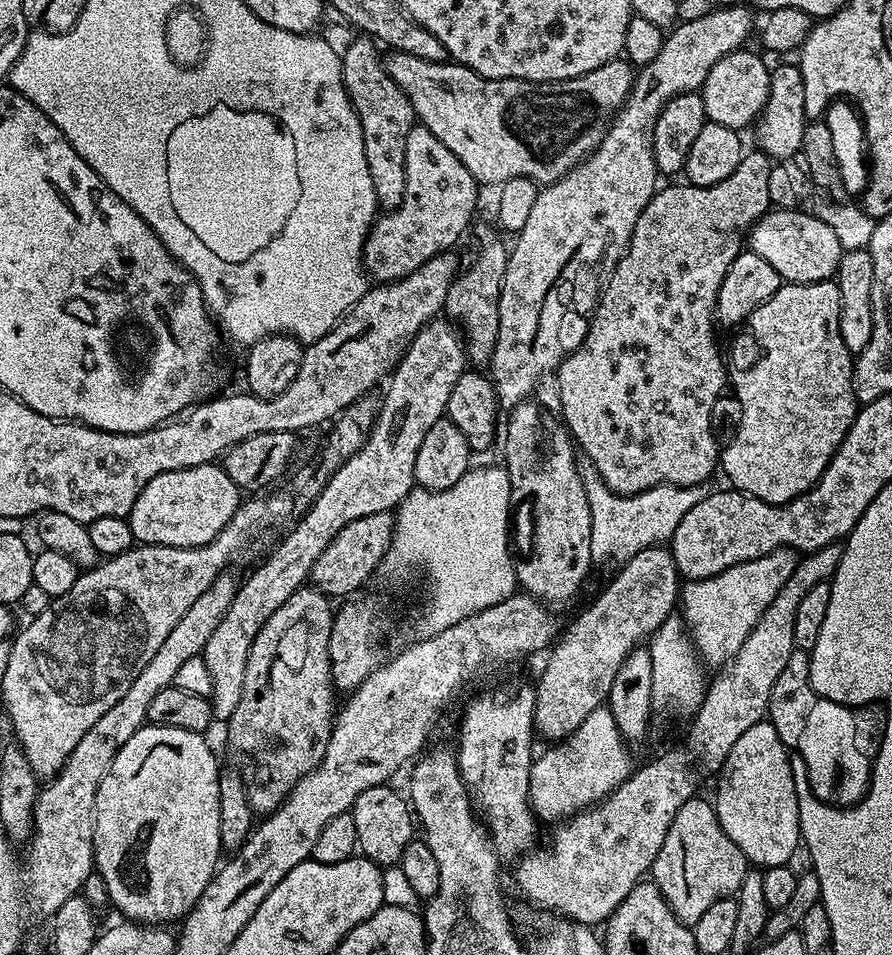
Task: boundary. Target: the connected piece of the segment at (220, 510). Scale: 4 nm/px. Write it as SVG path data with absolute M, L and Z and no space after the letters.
M213 462L150 478L126 519L132 528L133 541L140 544L197 548L211 542L224 529L241 503L242 489L224 473L219 463Z

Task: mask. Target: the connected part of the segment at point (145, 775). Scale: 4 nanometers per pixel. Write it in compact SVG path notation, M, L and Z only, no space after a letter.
M149 723L118 750L114 762L106 770L102 782L98 786L96 795L96 817L94 818L94 838L92 839L92 858L95 871L100 872L104 879L104 888L112 899L112 904L121 912L123 919L128 922L147 924L149 926L168 926L171 920L179 921L194 908L195 904L202 898L203 891L211 882L218 865L221 863L220 852L222 845L218 838L218 778L220 777L221 765L216 765L216 756L212 753L210 745L204 741L205 737L198 732L191 732L189 729L176 729L166 725Z

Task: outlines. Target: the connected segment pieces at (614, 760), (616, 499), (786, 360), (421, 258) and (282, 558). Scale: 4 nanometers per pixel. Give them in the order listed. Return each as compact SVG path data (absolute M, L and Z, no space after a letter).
M607 707L594 710L582 726L559 746L535 757L530 770L530 794L532 810L541 821L560 822L577 812L599 804L634 771L629 745L621 736Z
M583 465L580 477L583 478L583 489L586 490L591 514L591 558L598 566L608 562L621 564L646 548L667 543L687 511L692 510L708 493L703 485L678 487L659 484L636 495L619 496L606 486L592 465Z
M823 280L813 284L785 284L781 283L780 288L758 310L754 310L756 316L756 336L764 340L764 360L760 360L760 368L756 372L744 372L744 376L730 376L730 388L736 391L736 400L740 403L740 421L736 424L736 433L732 436L732 441L728 445L723 445L718 456L718 464L728 475L728 480L733 489L737 492L745 492L748 496L758 498L762 502L771 504L785 504L794 498L798 498L803 492L809 492L814 485L822 478L826 466L832 461L832 455L838 450L838 446L846 438L850 426L854 422L858 411L858 401L856 398L856 386L854 383L854 356L846 350L846 342L842 342L840 333L840 291L832 280Z
M414 126L410 134L406 134L406 194L398 207L385 211L377 219L364 240L364 271L373 281L387 282L401 280L406 274L414 274L418 266L430 262L430 258L445 255L464 236L464 231L471 229L474 224L472 215L476 212L476 199L481 189L476 179L462 166L458 158L447 146L438 142L430 130L423 126Z
M437 318L430 321L408 343L404 356L390 373L390 379L387 381L388 389L384 392L384 401L382 399L379 401L376 423L372 425L372 431L369 432L367 440L338 471L323 481L310 507L295 521L291 529L293 532L269 554L258 568L253 570L245 581L241 581L234 594L234 602L230 602L230 610L226 610L226 618L218 622L218 630L214 630L210 642L206 642L202 655L206 668L214 681L210 701L217 721L228 721L238 706L238 698L242 698L246 661L249 658L250 646L253 645L259 630L269 620L270 615L286 602L286 599L290 598L297 589L303 587L311 575L314 562L318 562L318 554L322 554L322 550L330 546L338 530L342 530L342 526L358 518L366 518L370 514L379 512L392 512L399 508L402 501L417 487L414 464L418 462L418 449L422 447L422 441L426 439L430 426L434 426L434 422L445 419L450 394L454 390L454 382L458 382L458 378L465 371L464 337L451 319Z

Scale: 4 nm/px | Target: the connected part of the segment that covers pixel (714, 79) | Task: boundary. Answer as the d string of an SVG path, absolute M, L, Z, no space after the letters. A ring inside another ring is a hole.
M748 51L726 54L726 58L716 62L710 74L706 74L706 82L701 86L699 94L711 123L744 130L747 124L752 126L757 123L767 106L772 73L758 53Z

